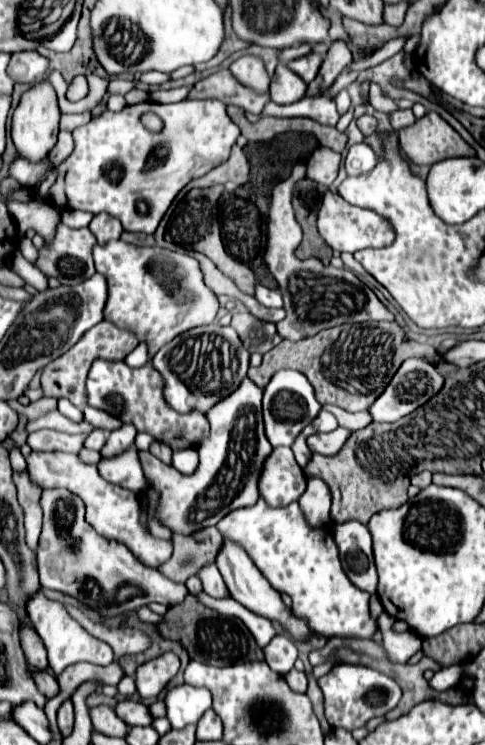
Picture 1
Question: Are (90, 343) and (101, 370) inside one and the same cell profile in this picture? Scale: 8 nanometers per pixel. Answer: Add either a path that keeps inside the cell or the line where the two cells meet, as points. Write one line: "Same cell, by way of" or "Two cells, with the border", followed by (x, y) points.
Two cells, with the border (88, 406), (86, 401), (86, 379), (89, 370), (93, 365), (93, 362), (98, 359), (124, 361)

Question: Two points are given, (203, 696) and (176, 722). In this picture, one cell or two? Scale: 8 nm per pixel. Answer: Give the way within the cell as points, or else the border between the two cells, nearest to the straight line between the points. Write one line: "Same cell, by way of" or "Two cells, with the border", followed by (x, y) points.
Same cell, by way of (174, 707)

